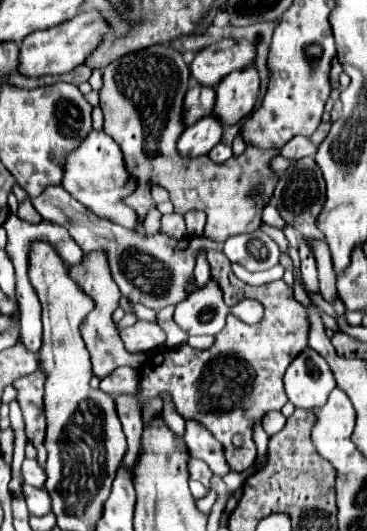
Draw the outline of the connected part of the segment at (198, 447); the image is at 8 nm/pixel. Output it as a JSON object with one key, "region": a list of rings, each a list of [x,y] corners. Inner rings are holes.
{"region":[[[190,419],[186,421],[184,439],[188,441],[188,449],[192,457],[206,461],[214,475],[224,477],[230,471],[224,459],[222,445],[216,441],[216,437],[212,437],[210,431],[206,431],[206,427],[200,427],[198,421],[190,421]]]}

